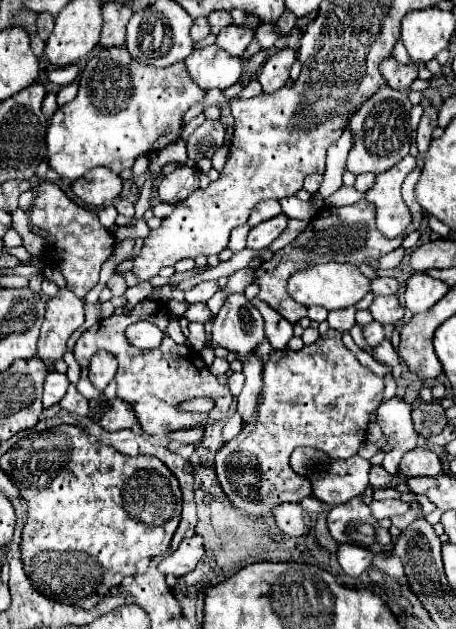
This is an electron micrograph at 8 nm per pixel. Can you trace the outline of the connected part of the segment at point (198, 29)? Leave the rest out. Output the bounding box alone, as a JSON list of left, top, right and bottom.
[191,17,211,43]

